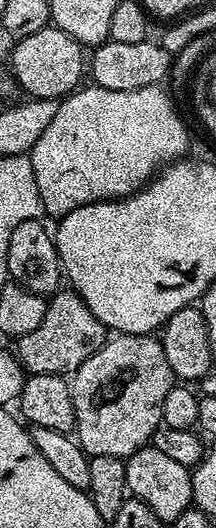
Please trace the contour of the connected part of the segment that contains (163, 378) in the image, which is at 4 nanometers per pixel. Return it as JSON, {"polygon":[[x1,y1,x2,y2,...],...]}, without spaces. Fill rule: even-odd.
{"polygon":[[117,334,110,337,99,348,99,352,95,352,88,358,84,364,76,370,71,378,71,389,73,391,73,407,75,408,75,437,80,442,85,453,90,456,115,456,116,458,127,459,137,450,142,450,144,446,150,445,153,433,157,427,162,425,161,417,163,416,163,400,167,400,167,392,171,392,171,388,175,384,173,373,171,372,171,364,167,364,167,356,163,356,163,348,161,347,160,337,153,334]]}

